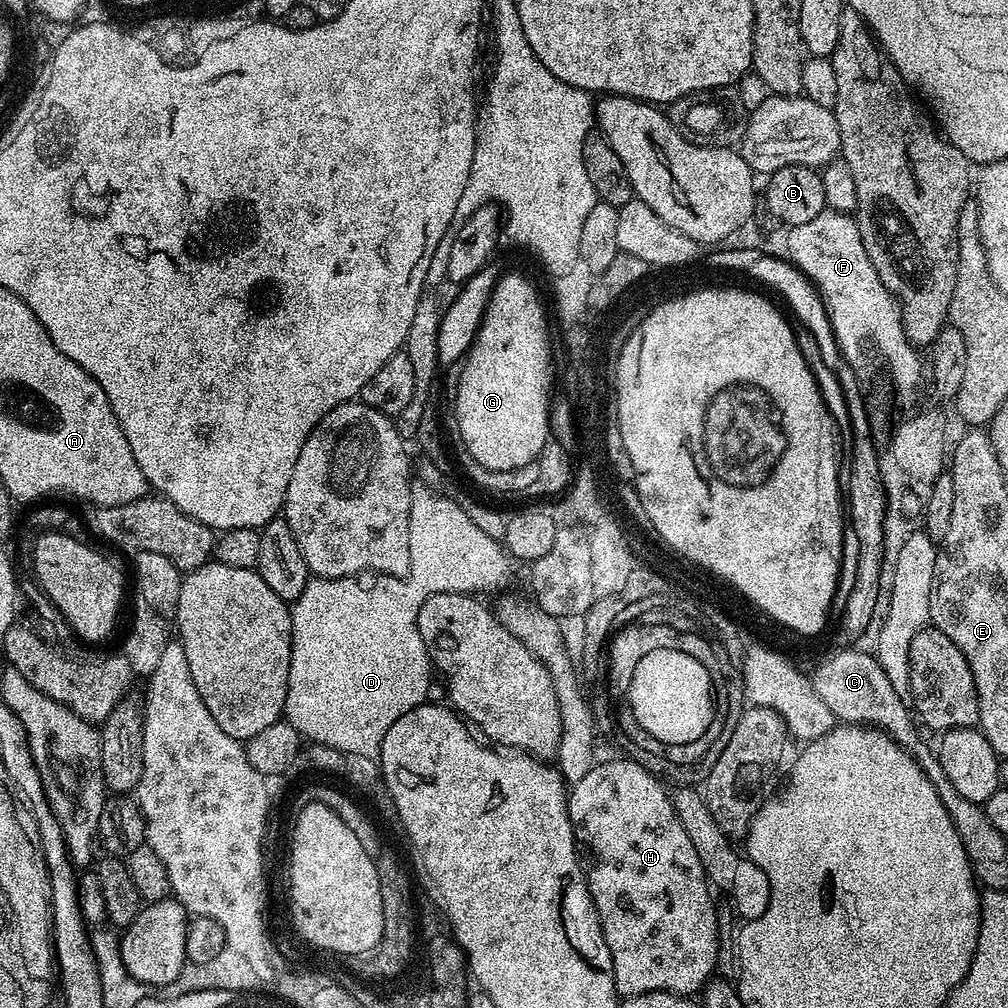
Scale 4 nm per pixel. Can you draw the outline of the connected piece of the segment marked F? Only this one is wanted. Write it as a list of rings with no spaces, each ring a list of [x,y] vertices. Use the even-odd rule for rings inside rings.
[[[825,210],[810,218],[810,222],[791,225],[787,232],[787,259],[815,284],[841,349],[856,348],[869,340],[884,359],[897,394],[904,400],[910,399],[919,390],[920,379],[925,379],[926,364],[920,361],[921,353],[904,333],[900,304],[878,278],[874,262],[870,262],[866,246],[862,246],[855,219],[846,212]]]

